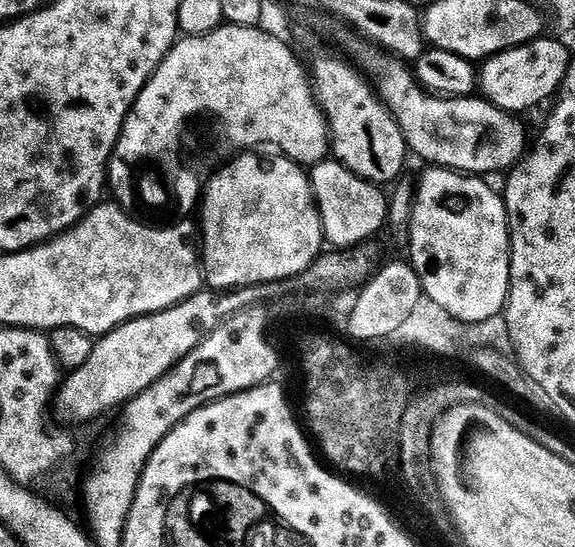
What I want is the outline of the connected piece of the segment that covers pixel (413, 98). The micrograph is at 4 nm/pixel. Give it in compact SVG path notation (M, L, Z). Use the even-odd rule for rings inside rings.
M369 50L361 56L359 68L370 84L387 80L387 88L376 88L381 101L393 112L403 130L406 149L413 152L429 166L448 168L482 178L492 177L492 172L508 173L527 155L525 128L512 112L504 112L489 100L473 96L446 98L426 92L418 82L414 69L404 60L381 50Z

